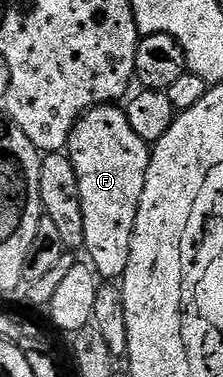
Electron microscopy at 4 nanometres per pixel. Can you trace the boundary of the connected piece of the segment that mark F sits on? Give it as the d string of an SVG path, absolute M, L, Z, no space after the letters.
M100 104L85 112L74 126L66 151L70 162L74 162L74 174L78 174L78 190L82 194L82 223L86 230L83 251L88 252L87 259L96 269L97 277L108 282L119 281L126 266L130 266L130 242L134 238L142 190L146 190L146 170L152 157L150 146L138 138L138 134L134 134L134 126L130 126L130 118L123 107Z

